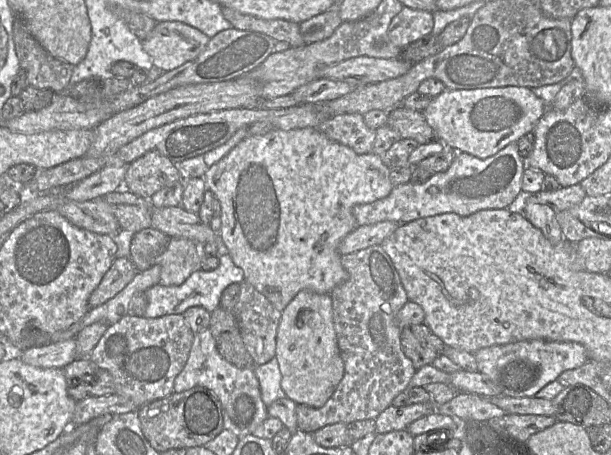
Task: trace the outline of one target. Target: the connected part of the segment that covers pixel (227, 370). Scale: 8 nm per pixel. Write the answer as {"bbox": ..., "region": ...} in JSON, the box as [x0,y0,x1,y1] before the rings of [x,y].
{"bbox":[173,328,269,435],"region":[[[208,328],[195,333],[186,364],[175,378],[173,393],[184,392],[193,387],[211,390],[220,400],[222,409],[240,428],[242,435],[251,435],[256,427],[269,417],[254,369],[238,368],[226,361],[218,352],[214,337]]]}

